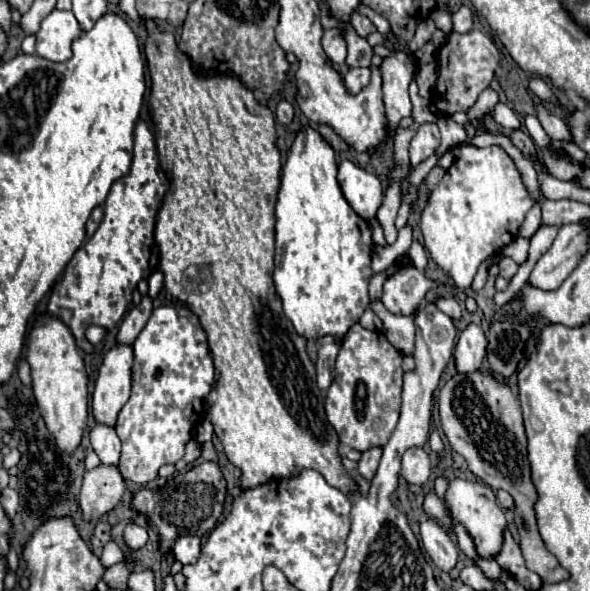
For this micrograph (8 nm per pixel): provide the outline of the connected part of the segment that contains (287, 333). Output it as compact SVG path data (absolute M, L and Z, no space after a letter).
M146 21L148 29L148 41L144 47L146 59L148 59L148 71L152 77L152 93L150 93L150 115L156 127L156 147L158 147L158 159L160 167L164 169L168 181L170 181L170 191L164 197L164 203L158 211L156 219L156 229L154 229L154 239L160 247L160 271L164 273L164 289L170 293L174 299L186 303L200 319L206 335L208 335L208 345L210 353L216 365L216 381L212 385L212 391L206 397L206 419L214 425L214 433L224 445L224 453L230 459L232 465L236 465L242 471L240 487L242 489L252 489L258 487L270 479L290 479L302 473L304 469L316 469L326 477L326 481L340 489L344 495L358 491L358 483L346 473L342 465L342 457L338 453L340 441L338 433L332 429L332 425L326 419L324 413L324 393L316 385L316 369L314 363L310 361L306 353L306 339L296 333L296 329L290 325L290 319L282 311L282 301L274 289L272 281L272 271L274 271L274 205L276 205L276 193L280 187L280 169L282 169L282 153L276 145L276 127L274 127L274 115L270 109L260 107L260 103L254 99L252 91L248 91L238 77L234 75L222 75L222 77L210 77L202 79L194 73L190 59L176 47L174 35L160 31L152 21Z

